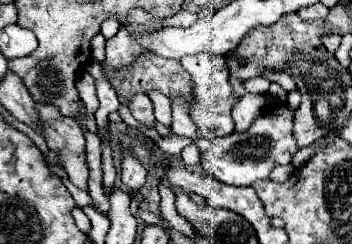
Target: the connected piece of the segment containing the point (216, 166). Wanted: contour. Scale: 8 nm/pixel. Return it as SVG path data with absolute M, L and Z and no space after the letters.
M273 105L269 109L269 115L257 117L251 129L247 129L245 133L231 133L227 137L217 137L213 141L199 139L197 147L201 151L201 165L209 175L227 185L253 185L259 179L267 179L273 167L291 163L291 155L297 151L291 131L293 111L287 105Z

